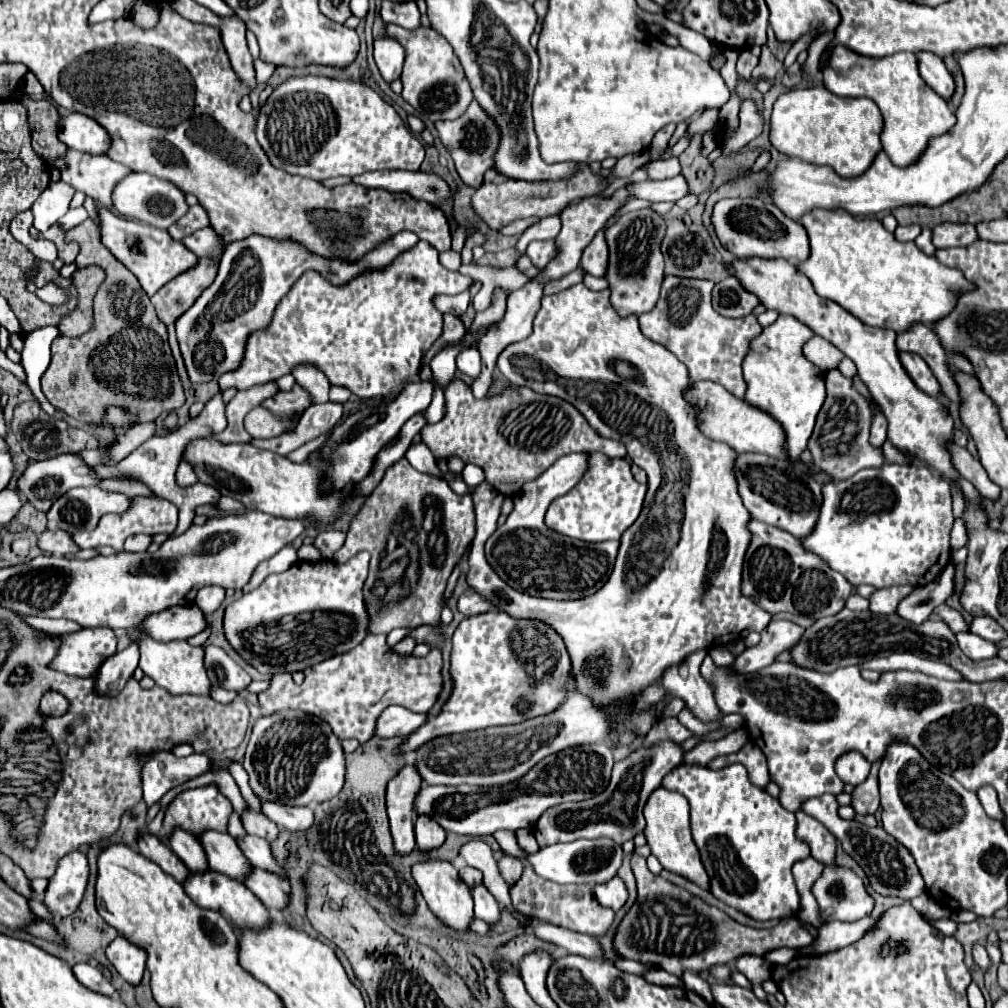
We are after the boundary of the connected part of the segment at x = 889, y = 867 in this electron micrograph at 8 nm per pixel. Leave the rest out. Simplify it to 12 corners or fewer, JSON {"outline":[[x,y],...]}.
{"outline":[[834,795],[800,807],[864,869],[880,895],[914,899],[924,879],[882,827],[838,815]]}

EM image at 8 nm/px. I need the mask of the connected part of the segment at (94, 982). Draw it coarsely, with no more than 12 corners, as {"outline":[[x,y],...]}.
{"outline":[[78,963],[72,971],[84,987],[102,995],[116,989],[90,963]]}

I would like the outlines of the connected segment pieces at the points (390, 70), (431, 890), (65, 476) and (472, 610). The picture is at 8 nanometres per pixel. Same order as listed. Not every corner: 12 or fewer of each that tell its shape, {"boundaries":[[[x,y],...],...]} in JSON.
{"boundaries":[[[392,37],[374,41],[384,81],[400,79],[404,49]],[[448,861],[414,865],[430,911],[466,933],[472,893]],[[76,455],[26,467],[16,489],[38,511],[96,483]],[[466,591],[456,607],[462,615],[488,611],[490,603],[478,593]]]}

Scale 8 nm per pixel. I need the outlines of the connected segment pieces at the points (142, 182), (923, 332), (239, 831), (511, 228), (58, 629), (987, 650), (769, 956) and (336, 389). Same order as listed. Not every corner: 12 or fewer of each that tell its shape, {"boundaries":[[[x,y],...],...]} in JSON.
{"boundaries":[[[130,173],[114,189],[114,209],[168,229],[188,211],[174,183]],[[928,327],[898,335],[900,351],[918,353],[942,391],[962,403],[938,335]],[[236,813],[228,821],[228,833],[238,841],[246,835]],[[537,217],[516,220],[502,228],[503,235],[519,237]],[[24,617],[48,633],[76,633],[82,627],[66,619]],[[958,633],[962,653],[972,661],[994,657],[998,647],[976,637]],[[778,947],[764,955],[768,963],[782,965],[794,955],[790,947]],[[332,385],[329,400],[346,403],[350,397],[348,387]]]}

